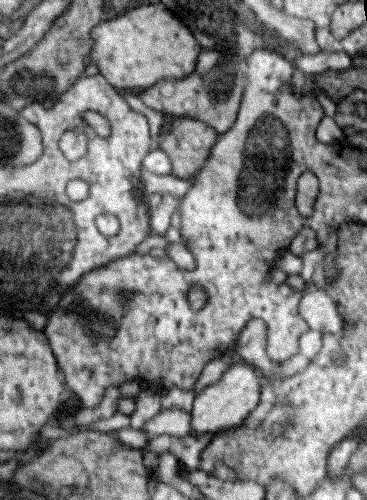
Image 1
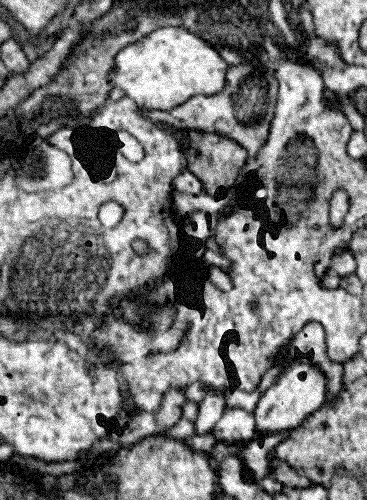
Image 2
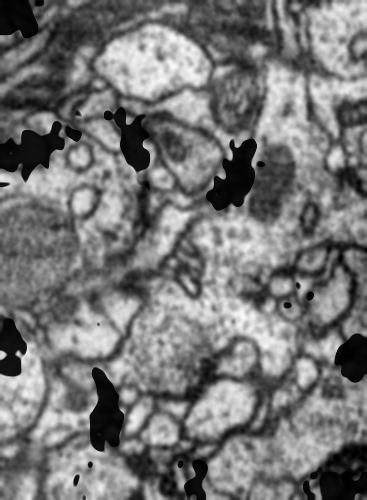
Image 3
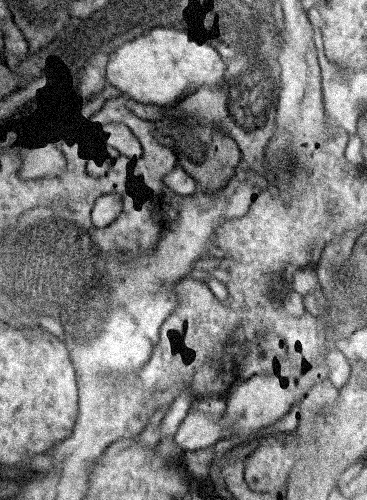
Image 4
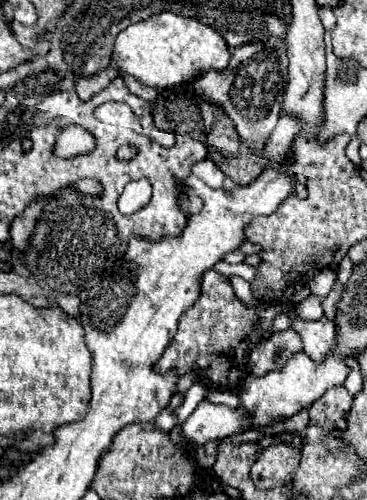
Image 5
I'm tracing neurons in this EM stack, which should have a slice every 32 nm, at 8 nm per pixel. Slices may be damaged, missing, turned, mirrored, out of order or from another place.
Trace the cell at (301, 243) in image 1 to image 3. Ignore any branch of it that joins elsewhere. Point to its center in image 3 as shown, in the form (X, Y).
(312, 262)

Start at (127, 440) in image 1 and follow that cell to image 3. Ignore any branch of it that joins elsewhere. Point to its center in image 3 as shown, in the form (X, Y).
(131, 447)

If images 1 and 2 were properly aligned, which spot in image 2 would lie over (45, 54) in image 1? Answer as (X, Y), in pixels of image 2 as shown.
(74, 79)

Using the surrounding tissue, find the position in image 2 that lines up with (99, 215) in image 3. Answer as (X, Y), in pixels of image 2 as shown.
(128, 226)

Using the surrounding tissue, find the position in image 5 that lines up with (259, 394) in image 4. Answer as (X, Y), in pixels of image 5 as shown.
(271, 393)

